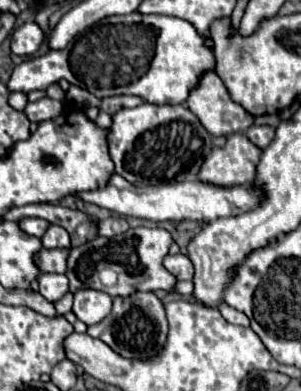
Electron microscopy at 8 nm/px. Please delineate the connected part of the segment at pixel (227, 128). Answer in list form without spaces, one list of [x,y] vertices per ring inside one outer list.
[[[215,72],[201,78],[201,86],[193,90],[187,106],[213,136],[245,132],[255,122],[255,116],[251,116],[241,104],[233,102],[227,86]]]

